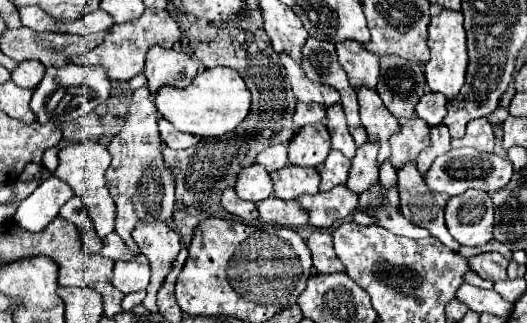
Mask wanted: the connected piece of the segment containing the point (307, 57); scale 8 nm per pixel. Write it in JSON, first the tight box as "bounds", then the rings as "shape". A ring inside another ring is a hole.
{"bounds":[302,38,366,146],"shape":[[[308,38],[306,44],[302,46],[302,70],[306,70],[306,76],[314,82],[328,84],[330,88],[336,88],[342,96],[342,108],[348,120],[350,134],[356,140],[356,146],[366,142],[366,130],[362,128],[360,116],[358,116],[358,102],[356,102],[356,92],[350,88],[346,72],[342,72],[342,66],[338,64],[336,48],[334,44],[328,42],[318,42]]]}

